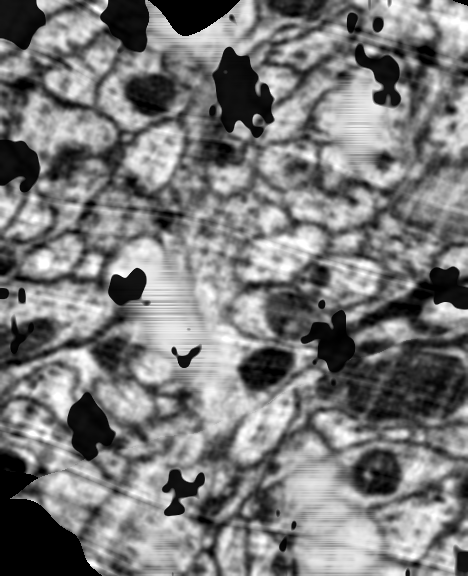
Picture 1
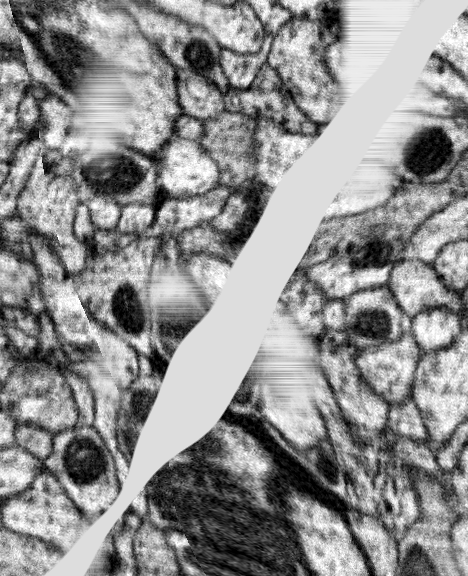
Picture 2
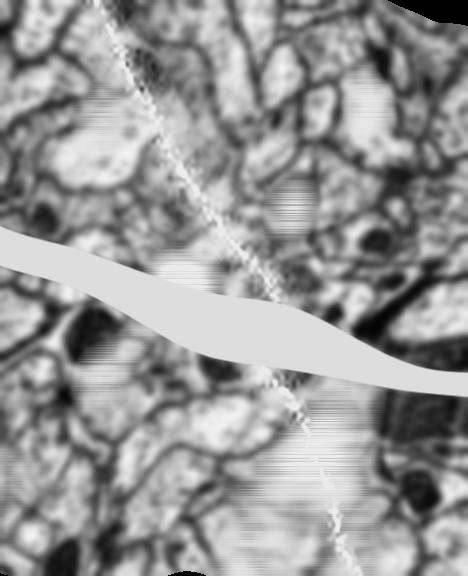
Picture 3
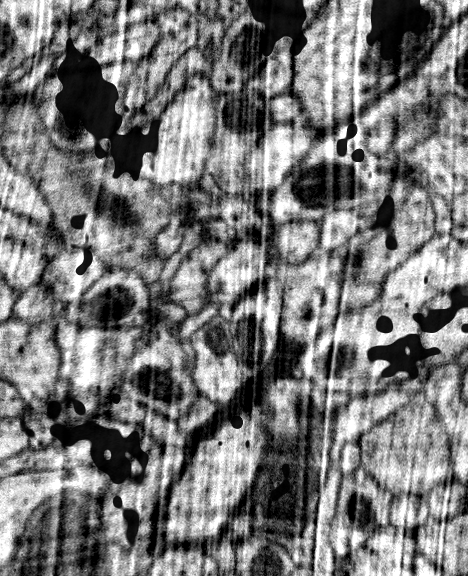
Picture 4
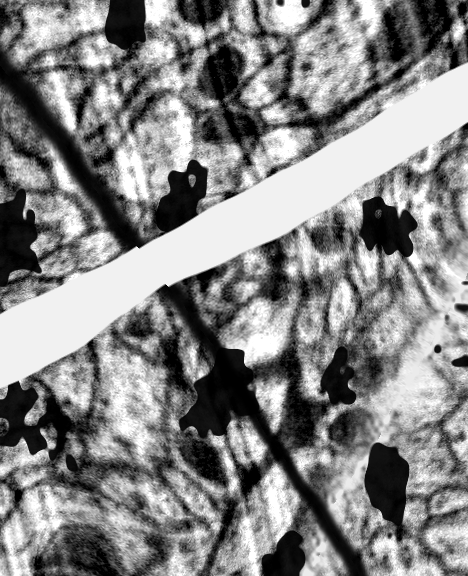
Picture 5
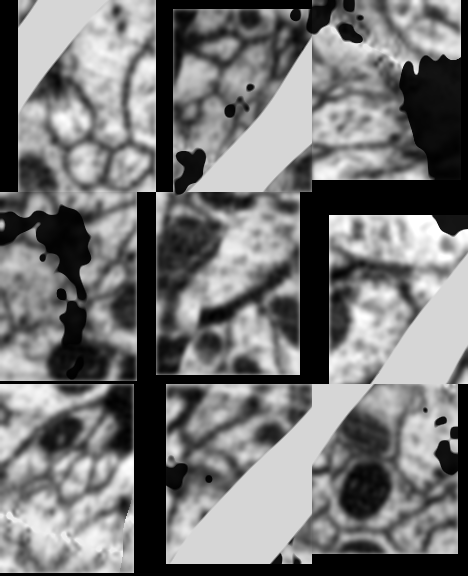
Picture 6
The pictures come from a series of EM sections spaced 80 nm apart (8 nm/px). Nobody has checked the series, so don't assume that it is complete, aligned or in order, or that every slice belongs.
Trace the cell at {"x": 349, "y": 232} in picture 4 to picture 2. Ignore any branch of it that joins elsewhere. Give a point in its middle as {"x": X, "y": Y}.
{"x": 104, "y": 213}

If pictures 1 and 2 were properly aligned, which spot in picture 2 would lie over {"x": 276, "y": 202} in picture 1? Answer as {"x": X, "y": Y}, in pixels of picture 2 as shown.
{"x": 333, "y": 316}

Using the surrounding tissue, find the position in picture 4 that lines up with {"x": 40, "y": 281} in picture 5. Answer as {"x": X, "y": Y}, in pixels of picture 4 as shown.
{"x": 29, "y": 320}

